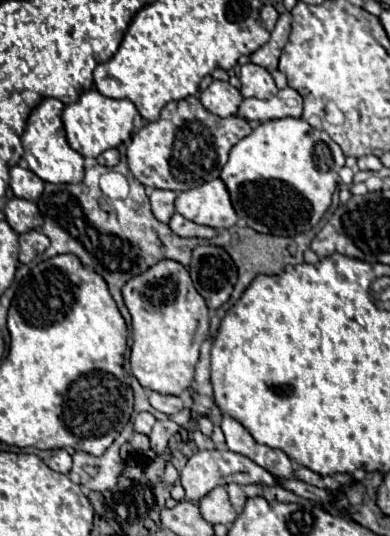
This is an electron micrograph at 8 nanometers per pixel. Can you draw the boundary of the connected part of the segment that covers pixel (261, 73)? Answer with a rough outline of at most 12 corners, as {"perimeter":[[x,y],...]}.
{"perimeter":[[248,62],[240,68],[240,94],[264,100],[278,92],[270,72]]}

